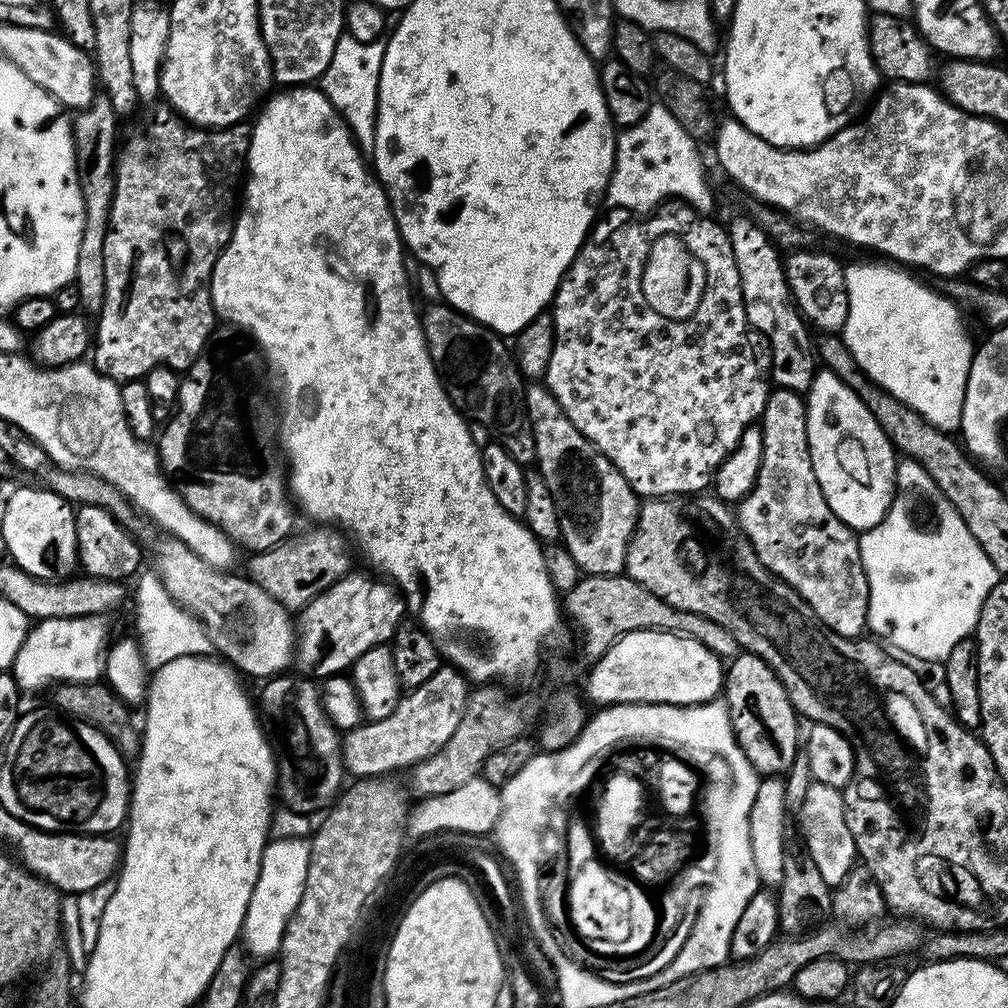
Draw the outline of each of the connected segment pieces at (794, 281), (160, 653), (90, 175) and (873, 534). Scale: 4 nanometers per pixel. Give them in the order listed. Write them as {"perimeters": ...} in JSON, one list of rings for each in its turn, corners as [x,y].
{"perimeters":[[[[795,249],[785,257],[788,287],[793,293],[794,302],[801,316],[807,323],[828,334],[839,333],[843,331],[849,314],[849,296],[845,290],[845,267],[826,252],[806,249]]],[[[144,570],[139,573],[140,581],[134,588],[134,600],[136,596],[136,633],[135,639],[140,645],[141,652],[144,653],[144,662],[149,669],[155,670],[166,666],[166,662],[174,662],[174,658],[186,658],[187,656],[212,656],[212,640],[209,629],[205,628],[188,609],[182,607],[174,597],[166,590],[166,586],[161,582],[155,571]]],[[[100,94],[89,108],[81,110],[72,120],[72,137],[76,147],[76,169],[80,175],[82,198],[84,199],[84,233],[78,250],[76,267],[76,284],[83,300],[83,307],[89,308],[92,314],[99,313],[104,302],[106,286],[106,266],[104,265],[104,243],[108,233],[108,219],[112,195],[116,185],[116,123],[118,117],[110,106],[108,97]]],[[[898,496],[888,508],[882,522],[861,531],[858,536],[862,566],[869,576],[867,631],[881,641],[889,640],[897,653],[905,652],[900,654],[905,657],[913,656],[908,657],[913,661],[947,660],[950,650],[954,650],[958,642],[967,639],[975,631],[981,606],[990,590],[1002,579],[1000,572],[990,562],[990,558],[986,558],[985,551],[975,541],[970,530],[967,530],[954,506],[943,498],[938,502],[936,530],[920,530],[912,518],[909,502],[903,496]]]]}

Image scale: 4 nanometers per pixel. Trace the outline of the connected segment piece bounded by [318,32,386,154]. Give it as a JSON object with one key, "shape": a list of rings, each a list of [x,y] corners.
{"shape":[[[346,32],[340,36],[335,44],[334,55],[330,60],[330,65],[328,65],[318,81],[320,91],[332,105],[337,107],[337,111],[343,117],[345,123],[350,124],[352,136],[357,147],[366,154],[372,152],[375,140],[377,98],[379,96],[381,64],[382,58],[385,57],[385,46],[386,42],[383,39],[359,42],[359,40]]]}

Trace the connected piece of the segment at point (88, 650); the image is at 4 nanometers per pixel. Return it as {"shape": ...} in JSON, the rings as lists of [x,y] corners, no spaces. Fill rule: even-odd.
{"shape":[[[105,615],[71,616],[37,621],[25,640],[15,649],[10,671],[21,691],[47,689],[52,683],[97,683],[103,673],[104,658],[92,654],[92,644],[109,643]]]}

